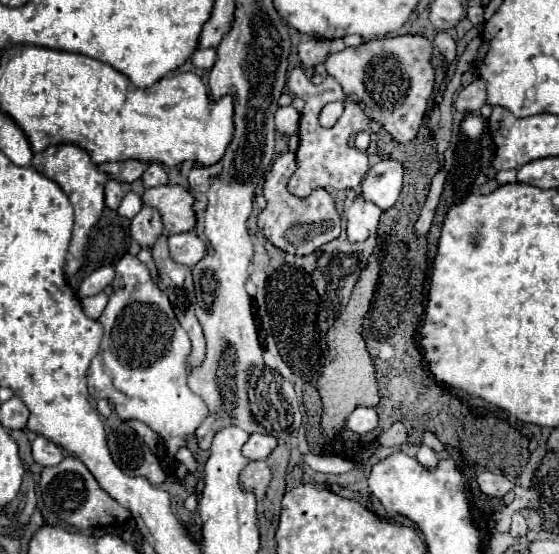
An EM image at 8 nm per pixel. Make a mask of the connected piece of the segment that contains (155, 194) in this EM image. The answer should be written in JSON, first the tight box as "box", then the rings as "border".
{"box":[142,184,196,234],"border":[[[166,184],[148,188],[142,202],[158,208],[166,234],[182,234],[196,228],[196,214],[192,210],[194,198],[184,186]]]}

